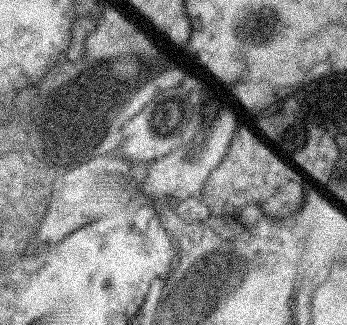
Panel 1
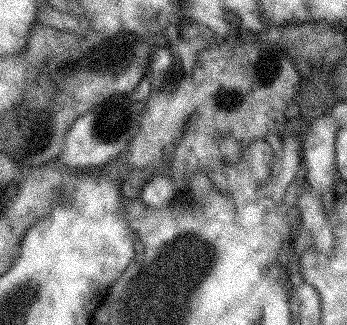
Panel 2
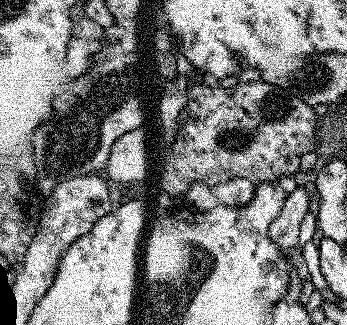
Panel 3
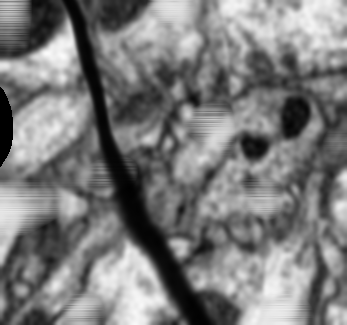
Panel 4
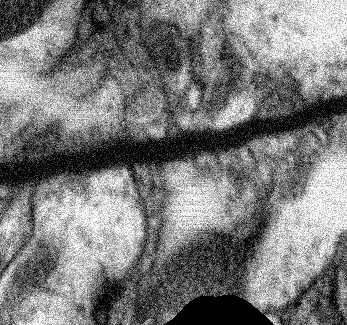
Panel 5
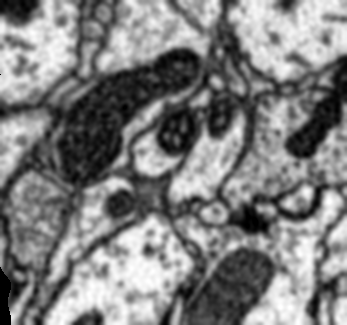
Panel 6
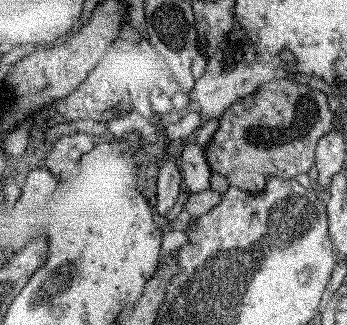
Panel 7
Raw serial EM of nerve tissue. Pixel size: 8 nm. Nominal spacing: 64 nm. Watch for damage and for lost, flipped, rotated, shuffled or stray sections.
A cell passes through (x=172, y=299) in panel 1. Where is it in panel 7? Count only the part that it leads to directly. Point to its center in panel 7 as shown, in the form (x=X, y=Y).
(x=255, y=268)

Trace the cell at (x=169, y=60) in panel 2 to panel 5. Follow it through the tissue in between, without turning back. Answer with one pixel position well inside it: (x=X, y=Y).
(x=193, y=98)

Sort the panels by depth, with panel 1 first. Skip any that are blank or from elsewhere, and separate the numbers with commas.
1, 6, 3, 2, 4, 5, 7

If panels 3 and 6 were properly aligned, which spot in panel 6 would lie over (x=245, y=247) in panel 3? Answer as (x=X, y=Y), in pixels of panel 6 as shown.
(x=304, y=249)

